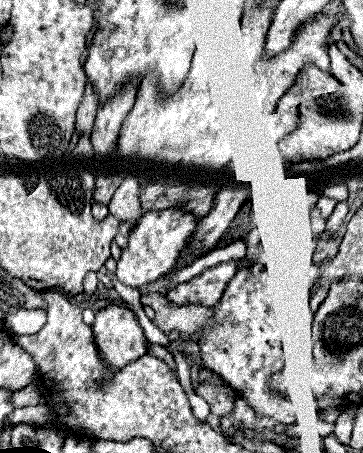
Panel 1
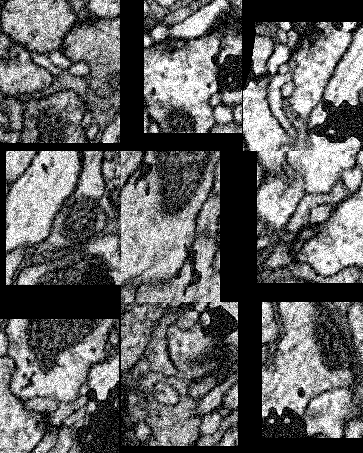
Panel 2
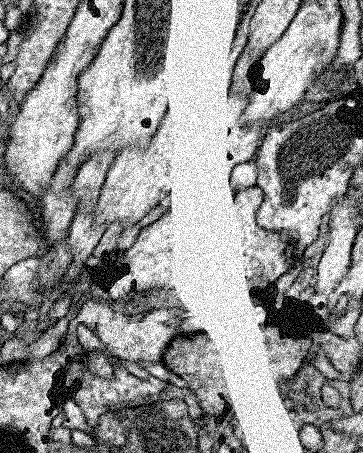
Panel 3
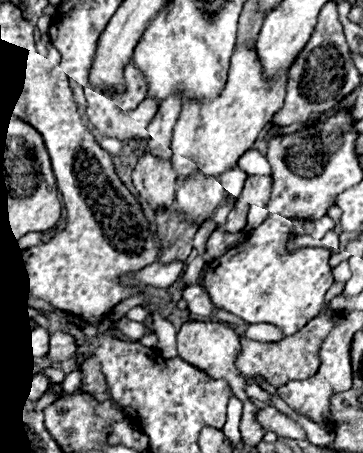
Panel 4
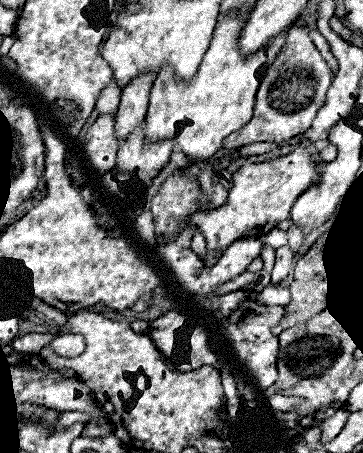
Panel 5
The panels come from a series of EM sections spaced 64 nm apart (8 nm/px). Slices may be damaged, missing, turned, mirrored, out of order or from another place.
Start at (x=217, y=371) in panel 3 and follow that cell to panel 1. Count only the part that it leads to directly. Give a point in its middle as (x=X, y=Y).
(x=189, y=321)

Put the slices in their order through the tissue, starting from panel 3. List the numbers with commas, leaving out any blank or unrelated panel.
3, 2, 4, 5, 1

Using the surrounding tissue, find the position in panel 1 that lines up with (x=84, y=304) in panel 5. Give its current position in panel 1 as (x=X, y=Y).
(x=48, y=278)

